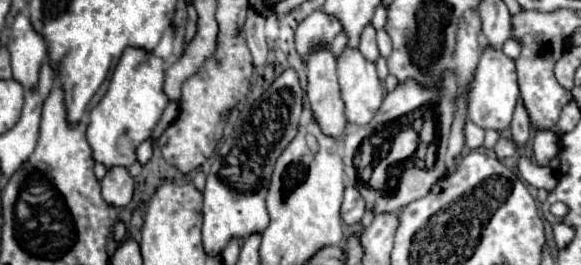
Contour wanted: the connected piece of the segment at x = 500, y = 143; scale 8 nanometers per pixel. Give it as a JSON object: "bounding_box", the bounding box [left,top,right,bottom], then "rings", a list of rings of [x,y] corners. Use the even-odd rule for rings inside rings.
{"bounding_box":[495,136,515,158],"rings":[[[501,136],[499,140],[497,140],[497,144],[495,144],[495,154],[497,154],[497,158],[509,158],[509,156],[513,156],[515,154],[515,144],[513,144],[513,140],[511,138],[505,138],[505,136]]]}

